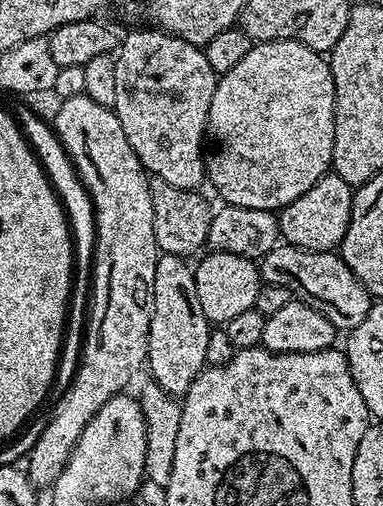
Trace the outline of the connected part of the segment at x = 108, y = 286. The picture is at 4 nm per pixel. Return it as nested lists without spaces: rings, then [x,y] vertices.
[[[85,94],[68,98],[57,105],[58,113],[52,119],[52,127],[62,141],[65,155],[74,159],[77,175],[90,194],[94,206],[96,225],[96,243],[92,253],[94,264],[94,305],[90,308],[90,325],[86,328],[86,341],[82,344],[82,357],[78,360],[78,369],[74,372],[74,381],[66,388],[66,393],[58,400],[50,421],[42,428],[34,449],[30,452],[30,483],[35,486],[53,486],[56,478],[64,470],[84,426],[104,406],[104,402],[113,396],[125,393],[138,371],[143,371],[148,350],[148,330],[150,313],[154,303],[154,275],[159,258],[156,234],[152,234],[152,198],[150,180],[142,167],[140,158],[128,144],[128,139],[121,129],[120,118],[114,108],[100,106],[92,97]]]

